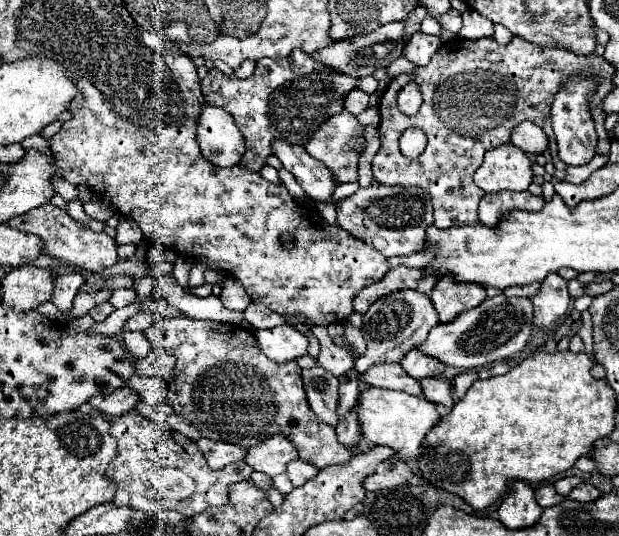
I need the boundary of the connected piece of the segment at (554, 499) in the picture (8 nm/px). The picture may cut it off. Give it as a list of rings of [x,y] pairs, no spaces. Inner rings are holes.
[[[546,484],[546,486],[540,486],[540,488],[536,490],[536,500],[538,500],[538,504],[540,504],[542,508],[548,508],[548,506],[556,506],[556,504],[562,502],[564,498],[558,496],[558,492],[554,490],[554,486]]]

